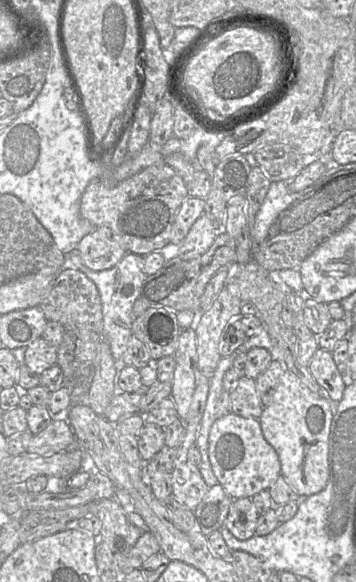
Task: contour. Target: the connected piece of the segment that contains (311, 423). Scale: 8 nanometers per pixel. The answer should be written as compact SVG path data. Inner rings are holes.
M286 369L270 403L263 407L258 419L264 438L278 454L281 476L301 498L321 492L328 483L333 416L330 402L311 392Z

